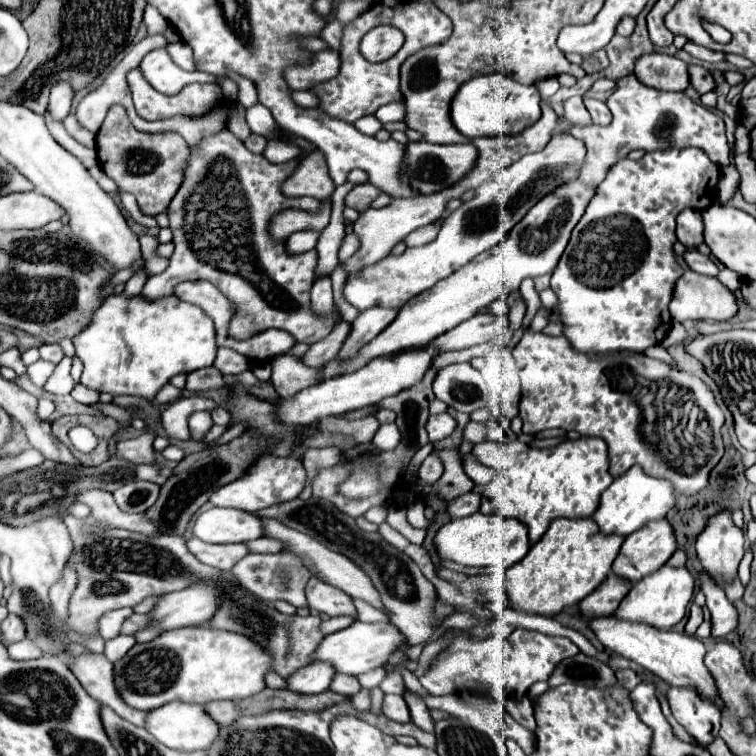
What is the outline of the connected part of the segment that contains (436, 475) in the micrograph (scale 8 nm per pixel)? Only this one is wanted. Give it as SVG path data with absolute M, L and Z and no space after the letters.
M430 454L418 469L418 478L427 484L433 484L440 478L443 471L440 459L434 454Z

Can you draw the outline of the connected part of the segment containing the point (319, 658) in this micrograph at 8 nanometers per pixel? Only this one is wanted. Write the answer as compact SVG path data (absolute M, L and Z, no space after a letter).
M354 622L346 630L328 634L324 638L324 642L320 642L320 646L316 646L316 654L312 654L312 662L328 662L336 672L358 676L372 668L384 666L384 662L388 662L390 652L394 652L398 648L400 640L402 640L402 634L390 624Z

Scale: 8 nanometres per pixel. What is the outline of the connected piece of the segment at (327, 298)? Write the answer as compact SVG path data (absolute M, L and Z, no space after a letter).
M318 276L312 286L312 308L318 314L328 314L332 310L332 280L330 276Z

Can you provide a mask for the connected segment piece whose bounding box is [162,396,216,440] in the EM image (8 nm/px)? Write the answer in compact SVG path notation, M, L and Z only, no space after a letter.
M182 396L180 400L172 402L164 414L162 414L162 430L168 438L172 440L190 440L188 432L188 418L192 412L206 410L210 412L216 406L214 400L210 398L200 398L200 396Z

